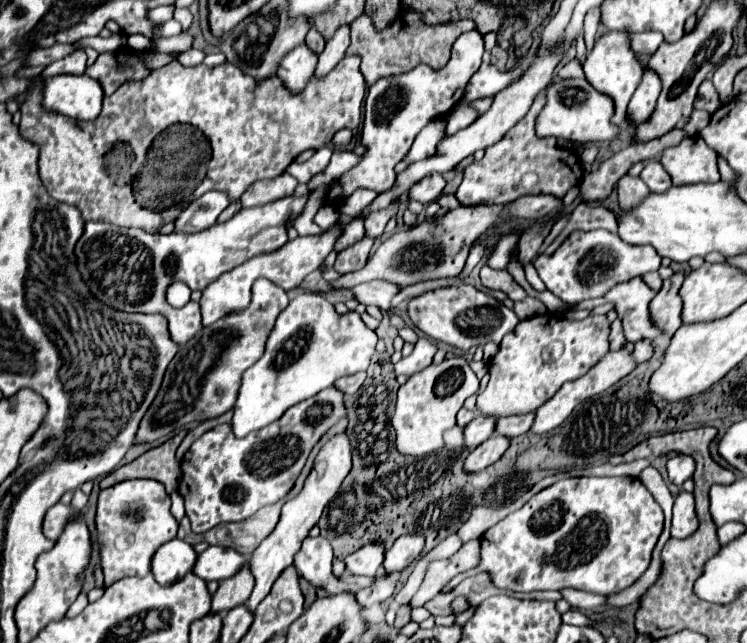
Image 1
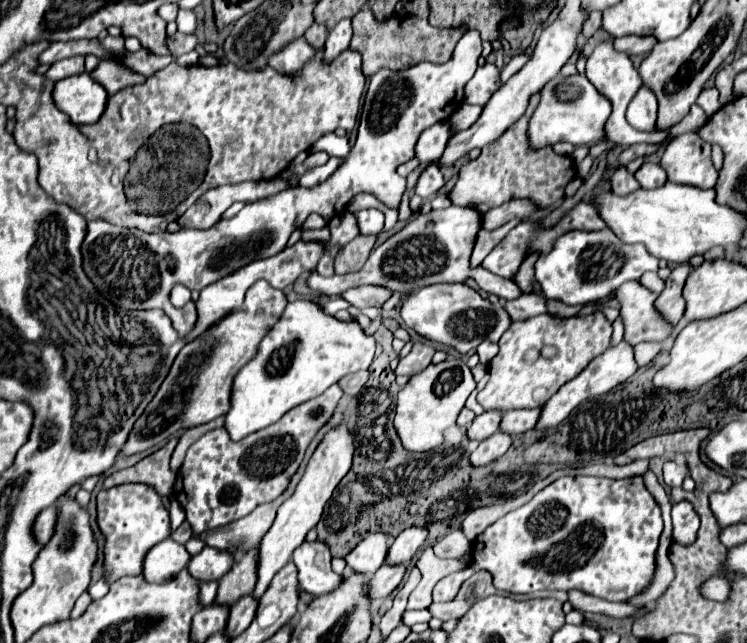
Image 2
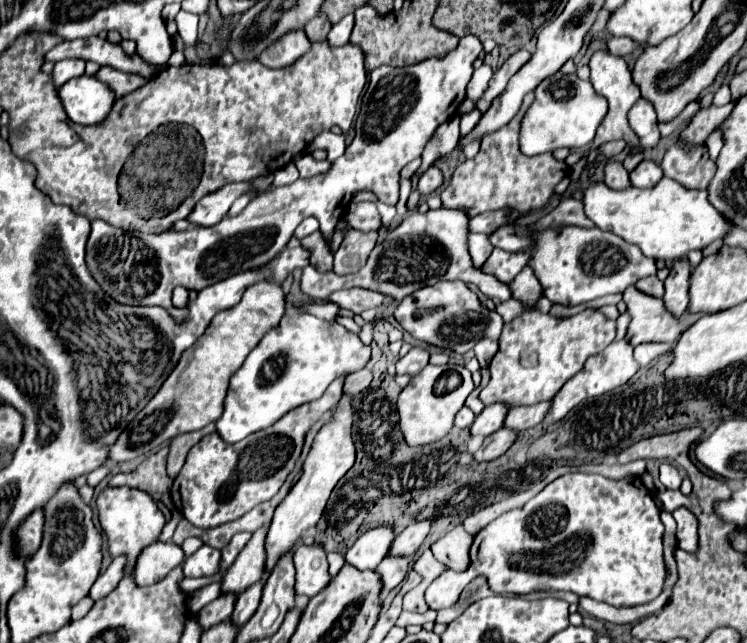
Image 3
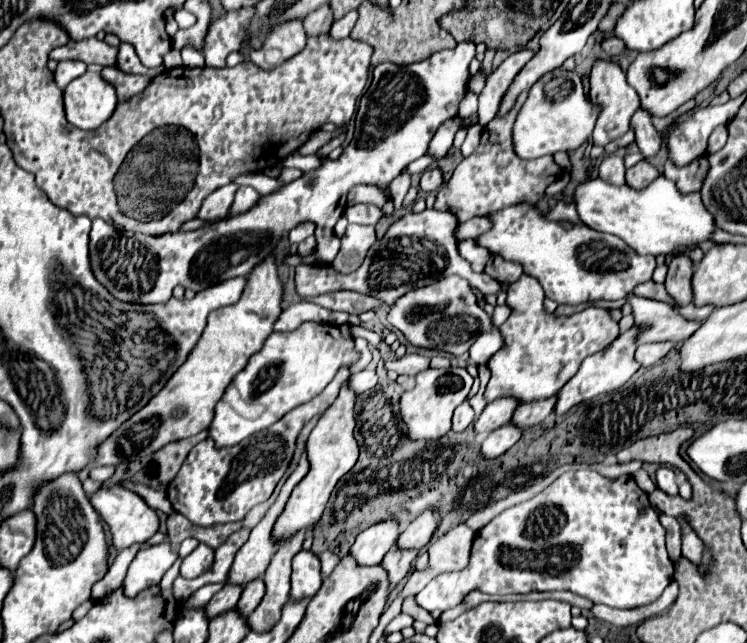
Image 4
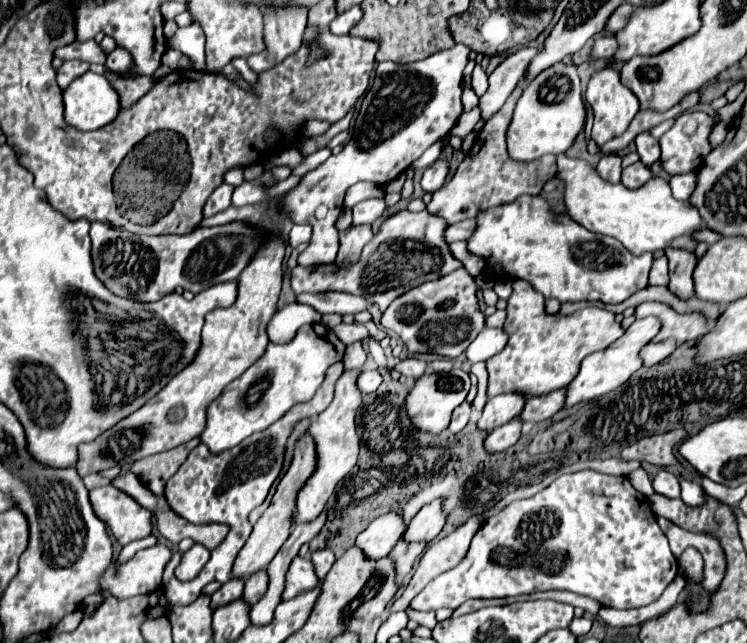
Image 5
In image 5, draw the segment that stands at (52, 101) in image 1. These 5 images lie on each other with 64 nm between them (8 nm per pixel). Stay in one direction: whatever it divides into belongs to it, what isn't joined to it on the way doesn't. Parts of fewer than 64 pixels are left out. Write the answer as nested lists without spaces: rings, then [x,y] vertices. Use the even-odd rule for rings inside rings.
[[[86,72],[64,90],[66,122],[78,130],[102,128],[116,118],[118,110],[118,94],[100,74]]]

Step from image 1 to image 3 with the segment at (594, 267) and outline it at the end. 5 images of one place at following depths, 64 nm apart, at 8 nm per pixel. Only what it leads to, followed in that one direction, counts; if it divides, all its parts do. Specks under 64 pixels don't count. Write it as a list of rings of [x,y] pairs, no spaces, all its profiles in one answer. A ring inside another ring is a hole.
[[[566,226],[560,230],[546,230],[536,234],[536,250],[530,258],[530,266],[536,274],[536,278],[540,280],[542,288],[544,288],[544,296],[550,302],[558,302],[564,306],[576,306],[576,304],[584,304],[590,302],[594,298],[606,296],[606,294],[614,294],[614,292],[624,292],[626,286],[636,284],[640,278],[656,274],[656,260],[644,256],[644,252],[640,252],[640,248],[620,240],[620,236],[612,234],[612,232],[600,232],[600,228],[578,228],[578,226]]]

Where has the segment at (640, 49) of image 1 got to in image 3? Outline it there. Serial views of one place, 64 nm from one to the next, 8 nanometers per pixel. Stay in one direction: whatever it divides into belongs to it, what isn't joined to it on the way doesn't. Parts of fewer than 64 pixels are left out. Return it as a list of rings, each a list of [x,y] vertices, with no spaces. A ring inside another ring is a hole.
[[[616,36],[608,38],[606,46],[608,46],[608,50],[610,50],[614,56],[626,56],[626,54],[632,54],[632,52],[638,50],[638,48],[644,50],[644,44],[634,44],[634,40],[628,40],[628,38],[616,38]]]

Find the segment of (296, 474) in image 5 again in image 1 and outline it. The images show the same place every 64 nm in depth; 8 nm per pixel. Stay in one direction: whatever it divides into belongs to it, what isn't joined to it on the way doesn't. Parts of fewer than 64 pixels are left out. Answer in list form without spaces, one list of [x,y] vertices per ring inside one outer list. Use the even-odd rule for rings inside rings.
[[[246,566],[236,576],[220,582],[220,588],[216,590],[216,594],[212,598],[210,612],[224,612],[224,610],[242,606],[248,600],[252,588],[254,588],[254,578],[250,574],[250,568]]]

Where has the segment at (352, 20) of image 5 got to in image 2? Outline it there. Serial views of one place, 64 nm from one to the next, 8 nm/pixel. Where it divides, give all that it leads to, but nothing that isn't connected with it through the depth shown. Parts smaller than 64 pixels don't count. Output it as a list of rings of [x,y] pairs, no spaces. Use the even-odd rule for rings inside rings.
[[[340,20],[336,24],[336,28],[328,34],[326,46],[324,46],[324,62],[332,62],[336,60],[336,56],[340,56],[340,52],[348,50],[350,46],[350,38],[352,38],[352,26],[350,20]]]

